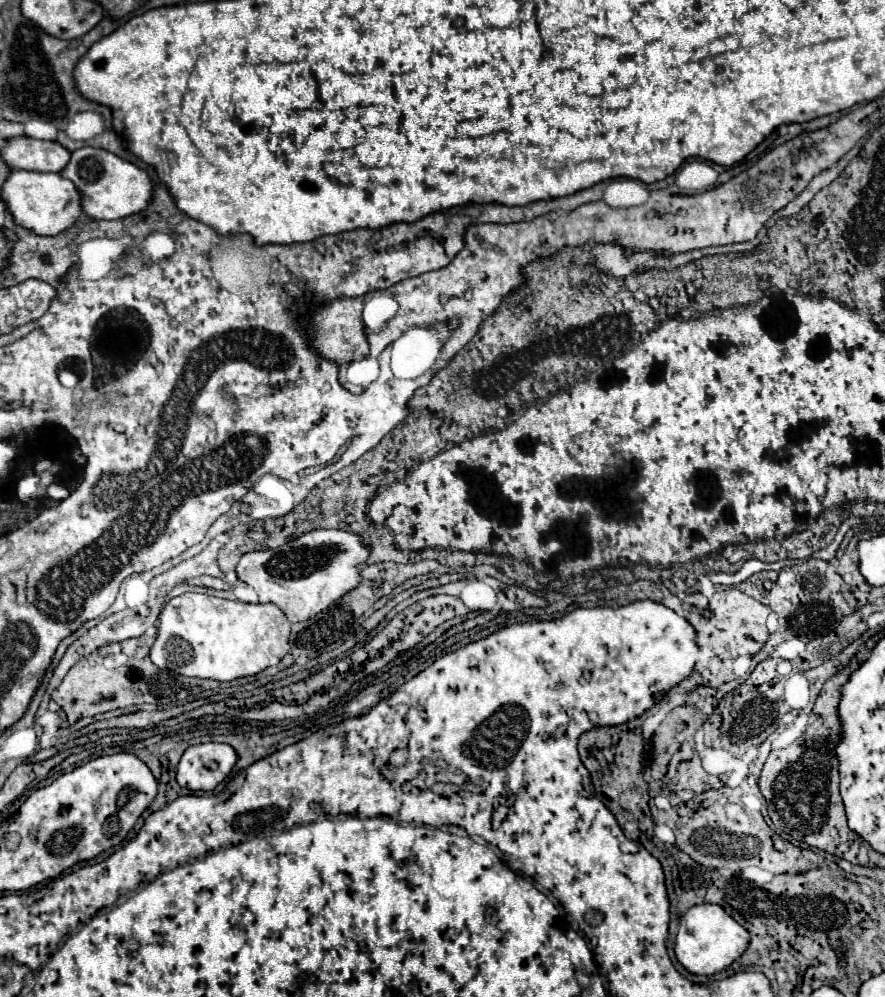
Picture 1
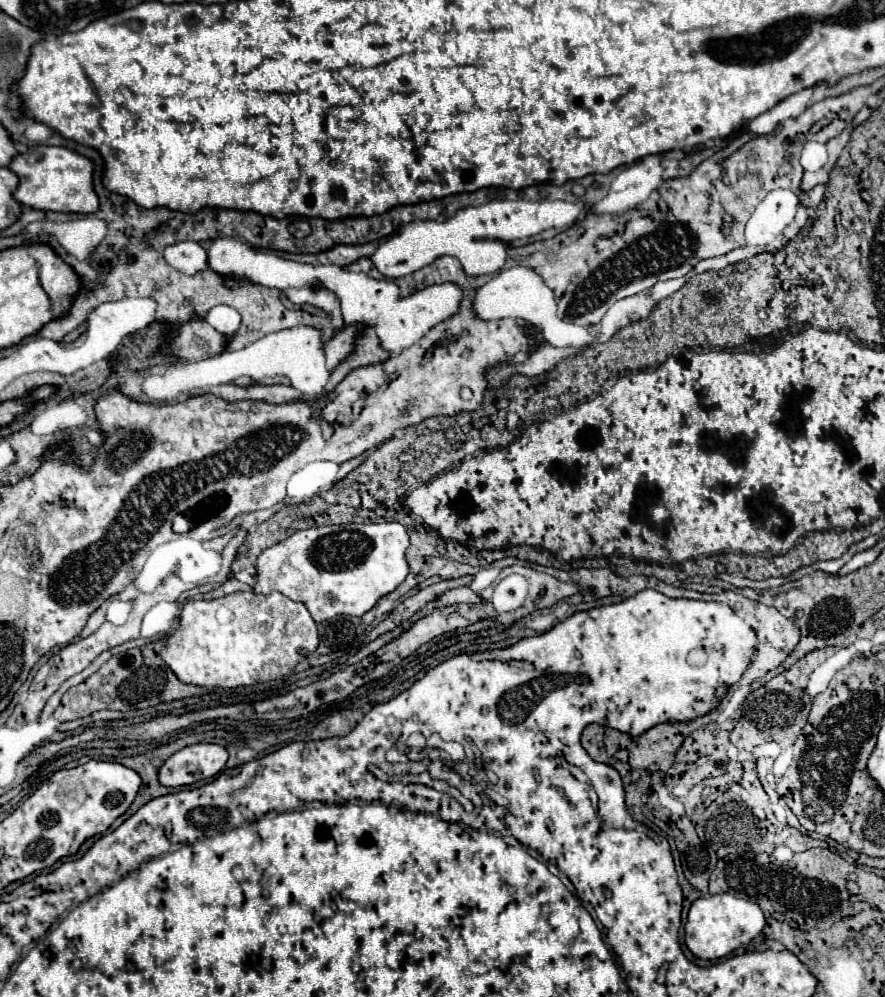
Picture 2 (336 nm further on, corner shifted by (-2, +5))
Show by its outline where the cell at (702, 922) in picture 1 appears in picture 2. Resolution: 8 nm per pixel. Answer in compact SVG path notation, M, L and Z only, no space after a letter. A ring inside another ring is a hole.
M729 893L707 895L695 899L689 909L685 923L685 945L699 959L721 959L731 951L753 941L753 937L757 937L763 931L763 927L765 917L757 903L733 897Z

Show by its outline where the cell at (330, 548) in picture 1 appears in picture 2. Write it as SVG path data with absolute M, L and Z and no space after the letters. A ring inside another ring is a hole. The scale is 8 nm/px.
M395 521L371 525L325 525L295 531L259 555L255 565L255 591L263 595L279 591L289 599L303 603L315 623L335 615L361 617L379 597L391 593L407 577L407 547L407 529Z

